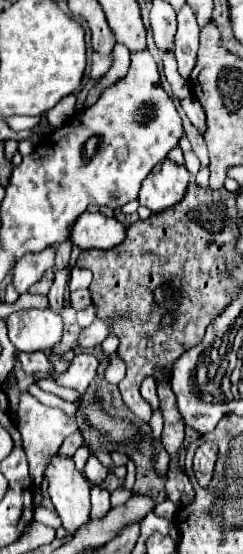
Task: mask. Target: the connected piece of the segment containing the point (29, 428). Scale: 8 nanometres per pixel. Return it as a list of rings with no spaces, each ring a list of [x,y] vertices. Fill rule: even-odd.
[[[23,392],[19,398],[19,432],[23,436],[23,450],[27,454],[29,460],[29,474],[35,482],[35,486],[41,484],[43,480],[43,470],[47,468],[47,462],[51,462],[53,454],[57,454],[61,442],[73,434],[75,430],[79,430],[77,426],[77,418],[75,416],[67,416],[63,410],[59,408],[49,408],[43,406],[41,402],[37,402],[31,394]]]

